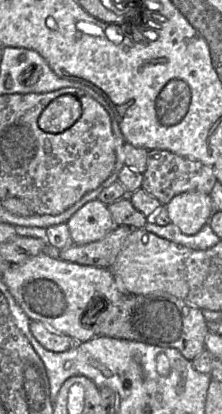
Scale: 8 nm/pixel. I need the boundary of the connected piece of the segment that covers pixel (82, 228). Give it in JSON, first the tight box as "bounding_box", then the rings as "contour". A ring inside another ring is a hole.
{"bounding_box":[66,198,116,245],"contour":[[[98,198],[87,202],[66,224],[76,245],[98,241],[116,226],[108,205]]]}

